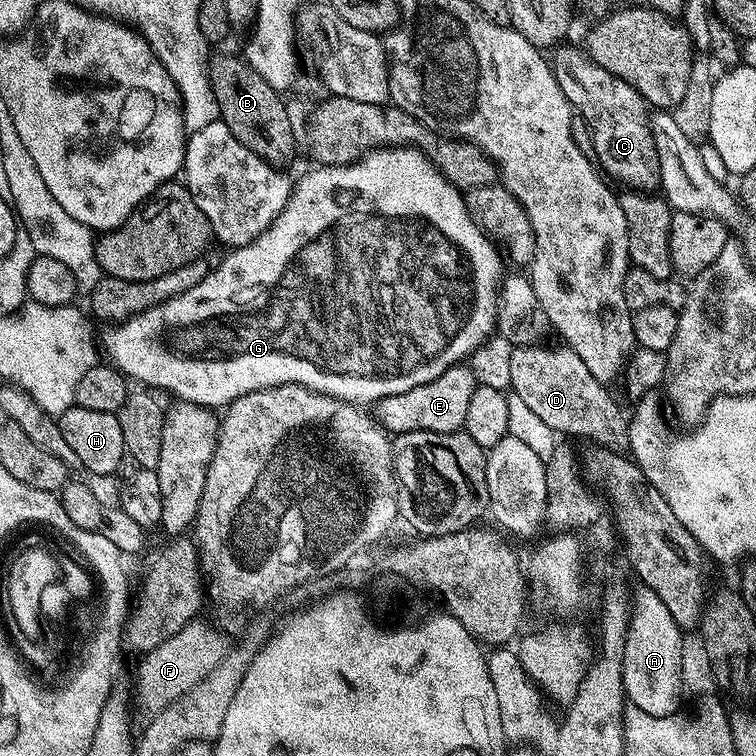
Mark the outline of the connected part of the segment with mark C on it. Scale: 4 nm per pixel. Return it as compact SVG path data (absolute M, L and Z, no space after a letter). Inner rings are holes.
M564 46L551 49L552 73L558 86L562 86L562 94L566 94L566 98L578 113L579 119L581 116L588 120L588 128L592 131L590 152L595 163L613 181L621 180L628 184L624 186L629 189L655 189L660 179L660 171L646 112L644 116L645 100L636 93L634 86L630 86L622 77L615 76L609 68L598 66L598 62L591 60L583 47L562 47Z

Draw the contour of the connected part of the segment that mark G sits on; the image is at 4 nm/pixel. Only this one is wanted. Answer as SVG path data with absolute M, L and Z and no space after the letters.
M412 148L374 150L355 164L329 164L313 169L301 180L295 181L292 197L275 223L254 242L231 249L227 253L229 256L217 268L215 265L208 276L198 282L198 286L186 290L186 294L170 298L165 304L109 327L112 329L104 336L104 352L109 356L107 359L111 367L133 381L136 379L140 383L137 385L152 390L165 388L176 395L177 401L200 404L213 410L223 409L251 392L283 384L301 384L339 400L351 400L354 404L368 406L371 400L379 402L438 378L446 369L471 357L475 349L493 335L501 253L497 245L473 222L464 205L461 189L449 183L423 153Z

